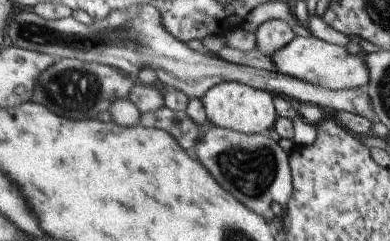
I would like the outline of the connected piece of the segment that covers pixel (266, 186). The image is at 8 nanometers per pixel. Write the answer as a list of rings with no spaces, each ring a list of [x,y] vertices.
[[[211,126],[201,135],[195,146],[196,159],[210,171],[210,175],[234,195],[240,203],[264,218],[283,211],[293,191],[290,155],[280,147],[277,138],[260,134],[245,135],[222,127]]]

